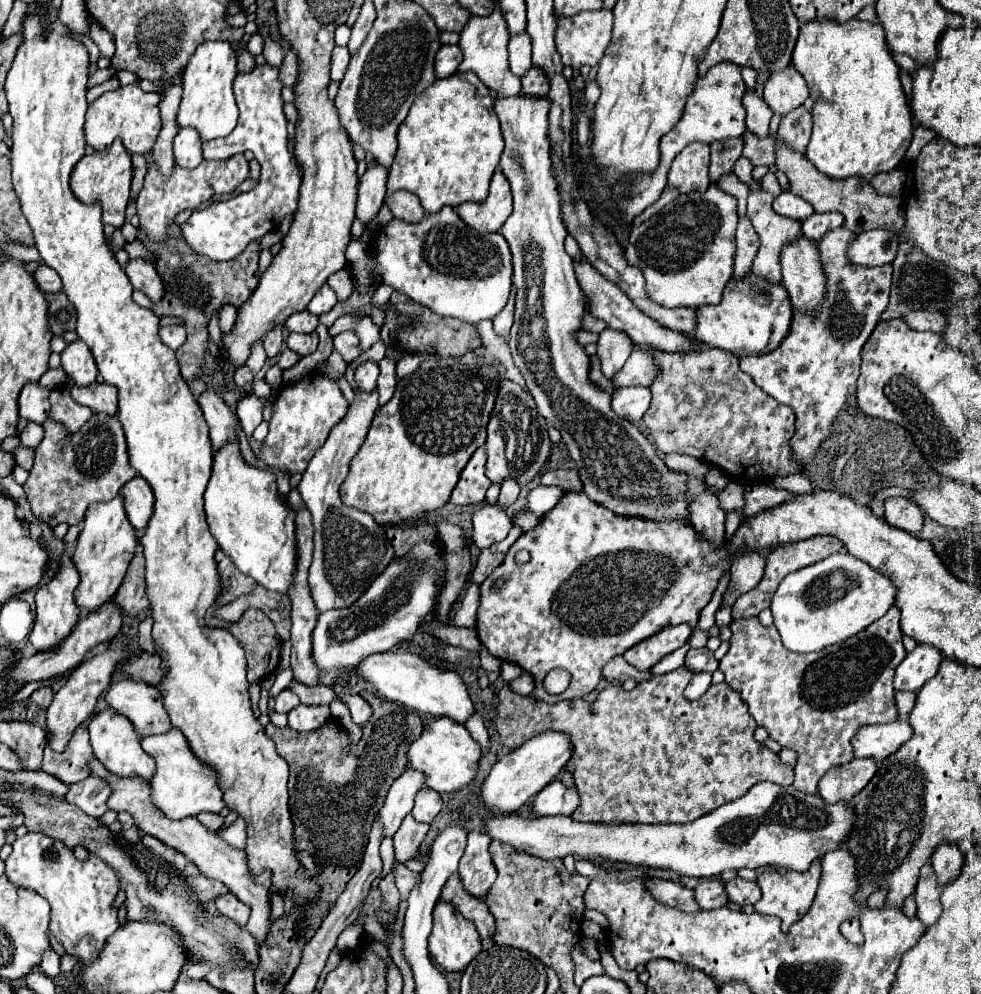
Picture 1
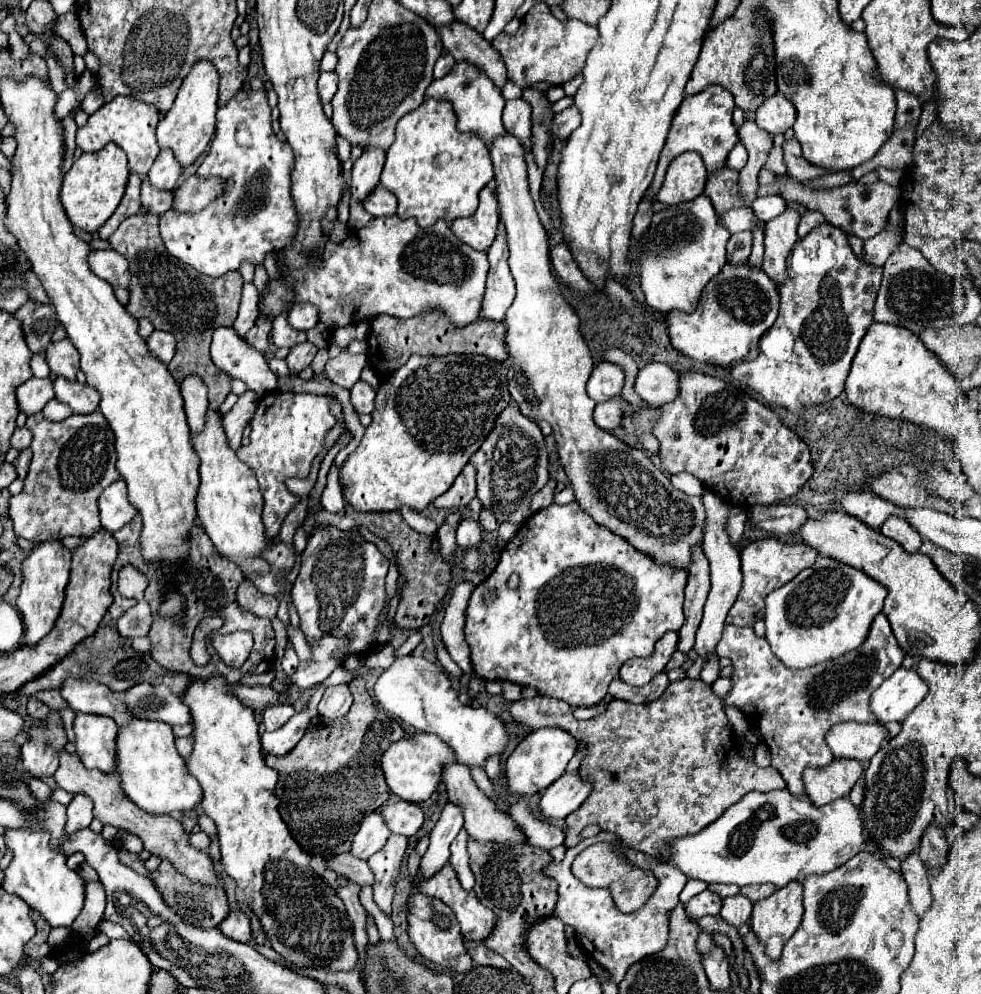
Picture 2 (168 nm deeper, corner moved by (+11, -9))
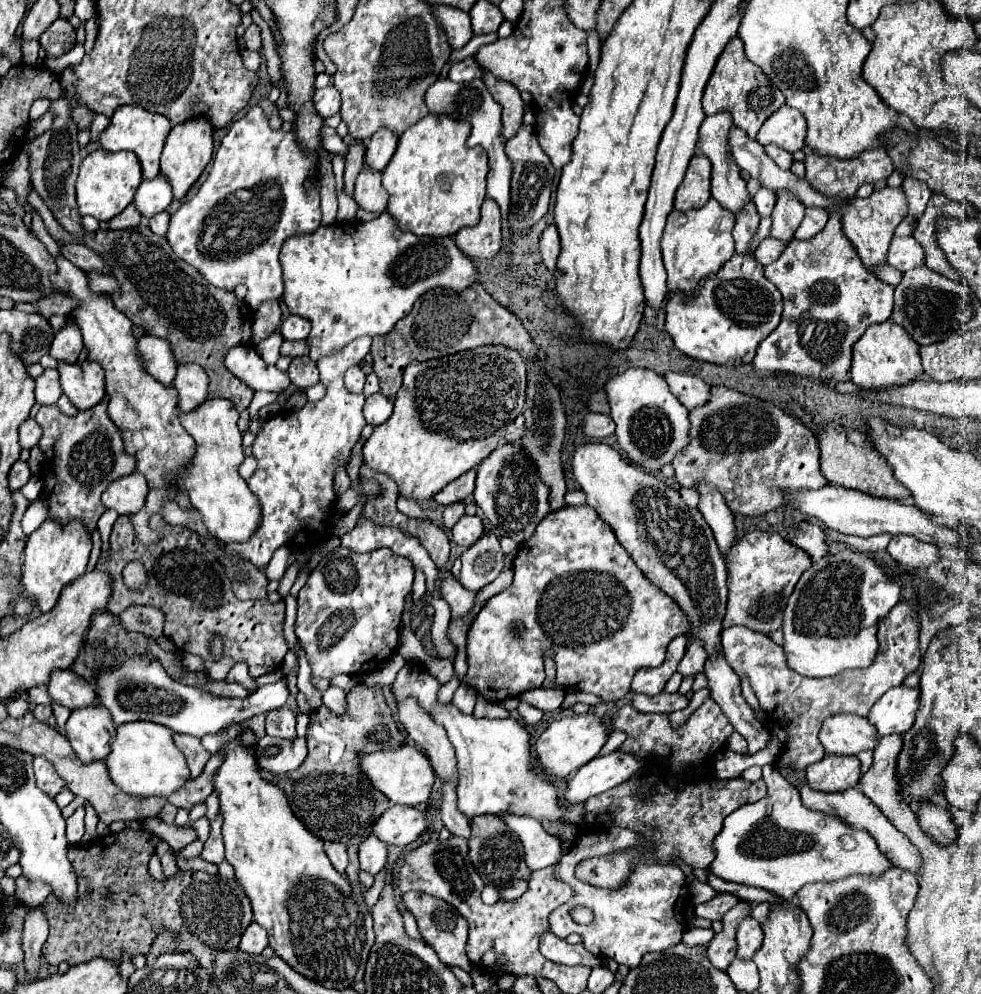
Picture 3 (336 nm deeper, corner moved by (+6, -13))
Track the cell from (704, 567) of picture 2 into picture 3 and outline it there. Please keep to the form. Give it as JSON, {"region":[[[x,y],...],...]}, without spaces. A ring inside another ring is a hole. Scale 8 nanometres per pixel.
{"region":[[[693,636],[689,638],[689,644],[687,644],[687,652],[679,664],[679,674],[683,678],[687,676],[697,676],[699,672],[705,670],[705,660],[707,660],[707,652],[703,650],[701,642],[697,642]]]}

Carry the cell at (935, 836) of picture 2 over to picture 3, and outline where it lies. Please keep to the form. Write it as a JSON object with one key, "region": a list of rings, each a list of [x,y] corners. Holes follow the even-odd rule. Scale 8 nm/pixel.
{"region":[[[933,800],[923,802],[923,806],[919,806],[919,814],[917,814],[919,826],[923,828],[923,832],[933,838],[937,844],[949,846],[955,842],[957,838],[957,828],[949,818],[947,808],[935,806]]]}

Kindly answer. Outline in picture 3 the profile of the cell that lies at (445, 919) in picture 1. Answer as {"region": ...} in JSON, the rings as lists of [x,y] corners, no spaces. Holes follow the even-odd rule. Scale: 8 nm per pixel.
{"region":[[[405,892],[403,894],[403,902],[413,912],[423,940],[435,948],[435,952],[437,952],[437,956],[439,956],[441,962],[445,962],[447,966],[459,966],[465,972],[471,972],[475,968],[469,962],[467,954],[465,954],[467,920],[451,904],[447,904],[447,902],[439,900],[439,898],[433,898],[429,894],[423,894],[423,892]]]}

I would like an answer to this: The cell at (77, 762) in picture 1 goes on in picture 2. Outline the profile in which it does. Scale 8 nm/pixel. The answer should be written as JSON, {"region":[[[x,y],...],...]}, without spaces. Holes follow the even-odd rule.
{"region":[[[70,708],[62,710],[62,722],[64,722],[64,728],[66,728],[68,740],[76,742],[76,734],[74,734],[74,712]]]}

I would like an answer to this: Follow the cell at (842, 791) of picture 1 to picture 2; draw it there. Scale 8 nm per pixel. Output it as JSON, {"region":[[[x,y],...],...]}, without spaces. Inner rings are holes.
{"region":[[[834,760],[824,768],[806,768],[804,784],[806,794],[818,806],[846,796],[860,780],[862,766],[858,760]]]}

